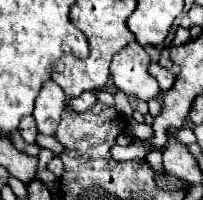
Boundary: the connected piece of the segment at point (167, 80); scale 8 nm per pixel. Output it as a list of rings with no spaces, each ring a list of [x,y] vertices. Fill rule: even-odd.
[[[150,63],[150,75],[156,77],[156,81],[160,83],[160,89],[162,91],[168,91],[174,85],[174,79],[176,79],[168,69],[160,67],[158,63]]]

